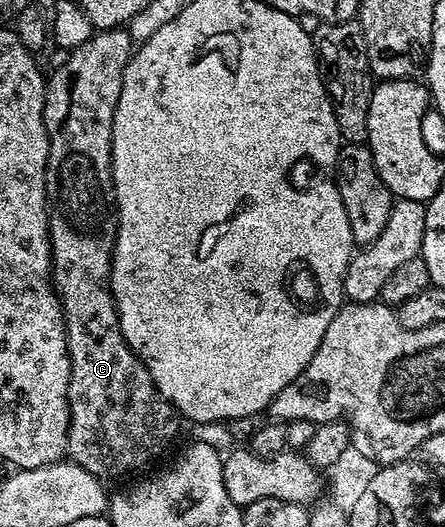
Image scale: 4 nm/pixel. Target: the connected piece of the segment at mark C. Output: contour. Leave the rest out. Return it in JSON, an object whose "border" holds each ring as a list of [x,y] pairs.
{"border":[[[125,28],[116,30],[97,30],[90,36],[88,41],[70,51],[70,59],[63,68],[52,71],[45,83],[45,107],[43,108],[43,120],[45,131],[49,137],[49,163],[45,169],[45,197],[49,211],[49,247],[53,257],[53,288],[57,291],[57,297],[61,300],[61,311],[65,314],[65,335],[67,336],[67,348],[69,349],[69,363],[71,364],[71,376],[69,377],[69,448],[68,457],[79,468],[91,472],[96,478],[108,480],[108,478],[121,478],[132,470],[141,470],[152,458],[157,458],[173,442],[177,434],[177,422],[179,415],[177,409],[157,391],[156,384],[151,380],[147,368],[139,360],[139,356],[133,354],[133,350],[127,344],[127,340],[121,331],[119,316],[117,315],[117,301],[113,299],[113,293],[109,287],[109,273],[113,263],[113,243],[117,241],[117,215],[113,200],[113,121],[115,120],[115,108],[119,104],[119,96],[123,88],[123,76],[129,63],[129,59],[135,49],[135,43],[129,37],[129,31]]]}

